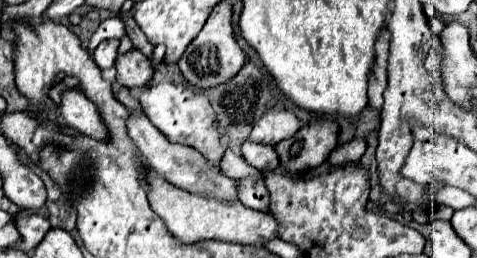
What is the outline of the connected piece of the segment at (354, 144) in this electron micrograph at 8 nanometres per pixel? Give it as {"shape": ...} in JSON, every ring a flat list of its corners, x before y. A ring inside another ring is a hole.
{"shape":[[350,140,338,148,334,148,328,156,328,162,332,166,342,166,348,162,358,162,362,154,366,152,366,140]]}

